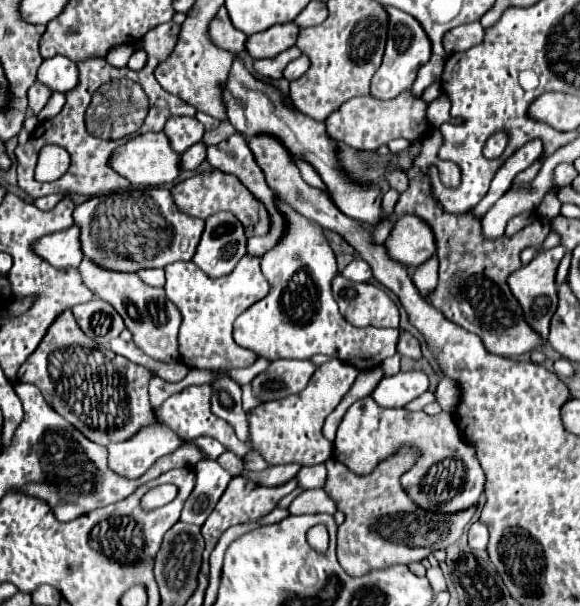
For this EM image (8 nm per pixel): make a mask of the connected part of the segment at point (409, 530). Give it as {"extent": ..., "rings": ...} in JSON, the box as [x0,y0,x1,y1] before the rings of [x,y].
{"extent":[324,450,476,576],"rings":[[[400,450],[390,460],[378,464],[374,474],[366,476],[356,476],[344,464],[338,464],[332,458],[326,460],[328,476],[324,492],[346,516],[346,520],[338,526],[338,562],[350,576],[362,576],[390,564],[410,564],[422,560],[432,550],[442,550],[448,544],[454,544],[470,524],[476,508],[450,516],[432,514],[420,510],[406,496],[398,478],[410,468],[410,464],[414,464],[416,456],[418,454],[414,450]]]}

